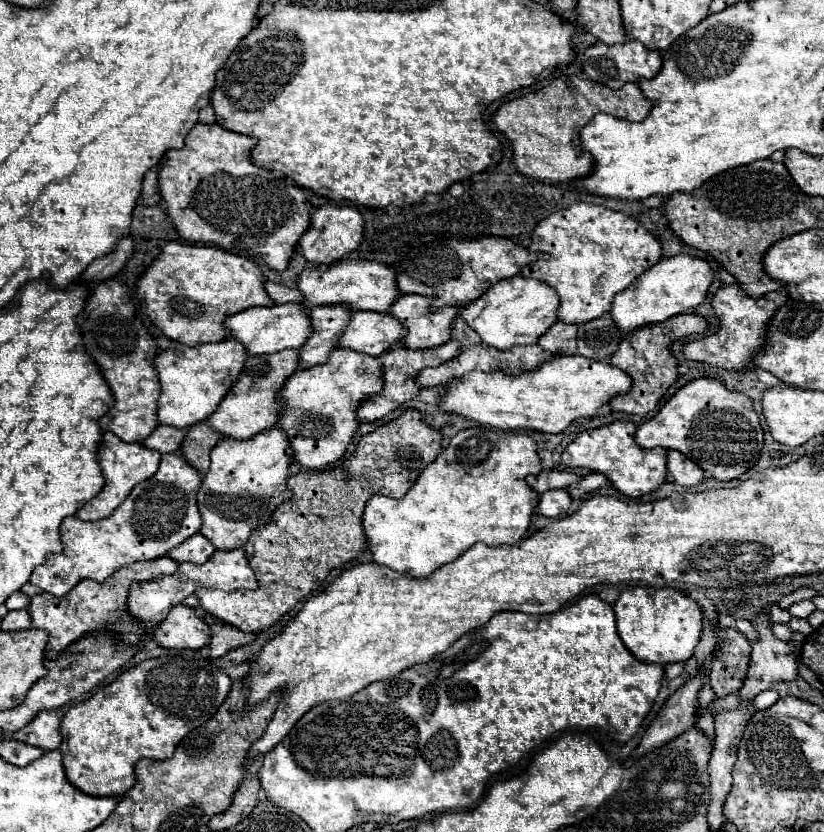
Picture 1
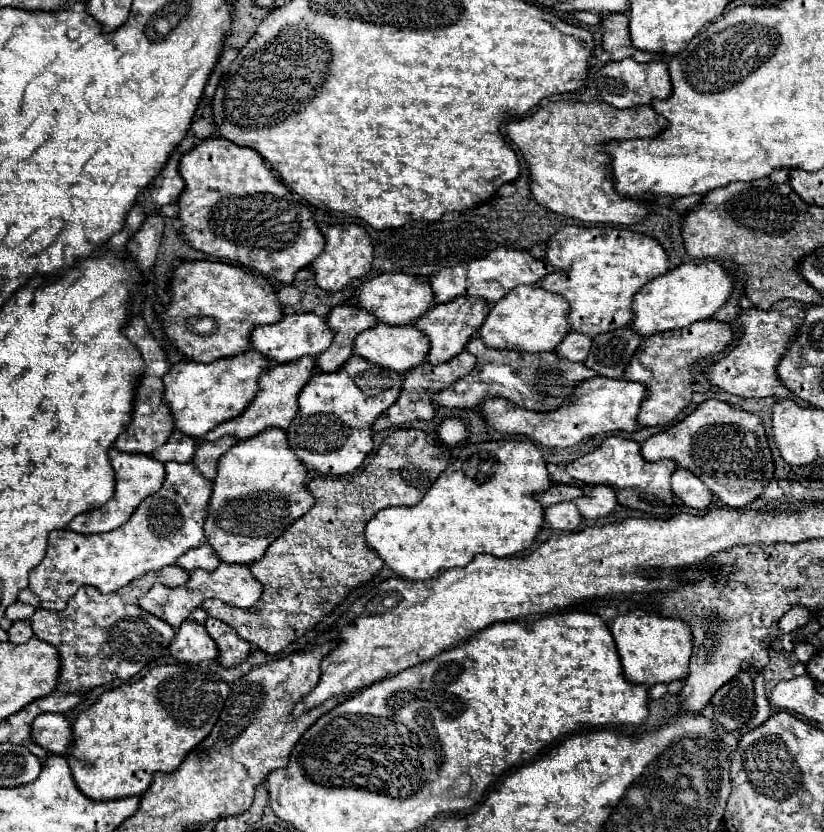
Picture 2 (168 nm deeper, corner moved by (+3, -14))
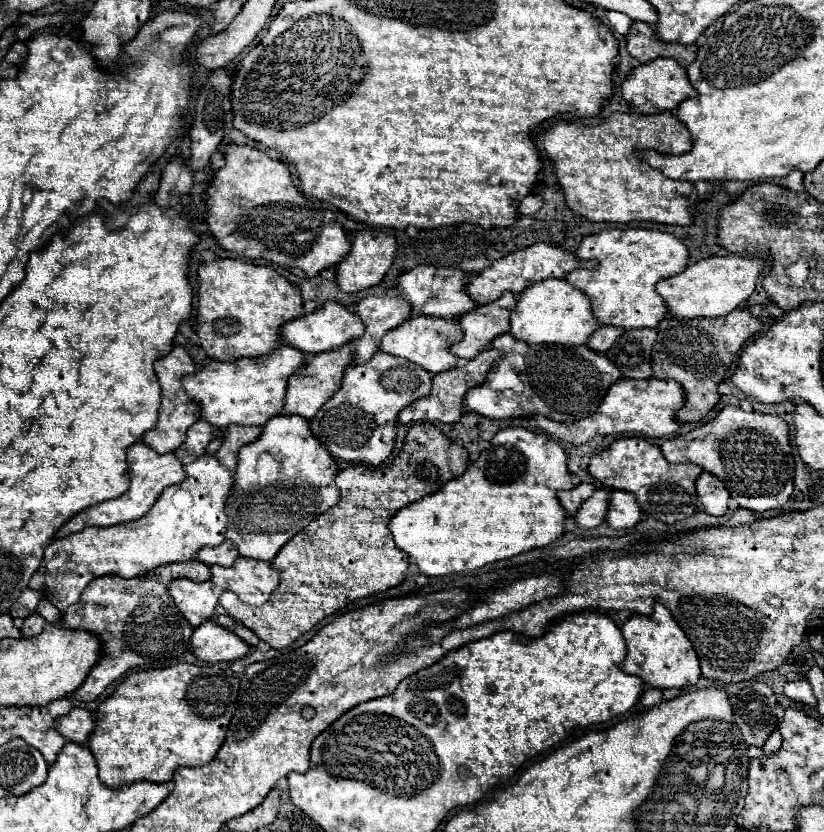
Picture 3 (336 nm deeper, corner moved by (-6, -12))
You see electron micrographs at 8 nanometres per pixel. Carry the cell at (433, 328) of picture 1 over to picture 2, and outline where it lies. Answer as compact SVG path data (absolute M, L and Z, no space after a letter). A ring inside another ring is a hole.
M459 298L447 304L435 304L431 310L425 312L425 316L421 316L419 320L415 320L415 326L419 326L419 330L427 332L429 340L431 340L431 350L427 356L427 362L431 364L443 364L451 358L455 358L457 354L461 354L467 346L467 342L471 340L471 336L479 334L479 328L483 326L485 318L489 314L489 304L483 298Z

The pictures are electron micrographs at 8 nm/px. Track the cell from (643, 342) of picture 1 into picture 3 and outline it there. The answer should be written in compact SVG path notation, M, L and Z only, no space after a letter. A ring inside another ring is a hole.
M738 308L720 318L664 318L658 324L658 340L652 352L654 378L672 378L684 388L684 406L676 412L678 422L700 422L714 408L720 394L716 386L722 382L726 368L732 364L748 338L762 330L760 320L746 308Z

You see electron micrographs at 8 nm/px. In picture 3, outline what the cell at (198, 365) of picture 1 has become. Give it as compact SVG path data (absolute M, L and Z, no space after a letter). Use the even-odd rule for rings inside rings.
M282 344L278 350L260 356L260 358L240 358L236 362L220 362L210 360L194 374L186 374L182 378L182 386L186 394L198 402L200 418L216 428L226 428L230 424L246 424L246 426L262 426L268 418L278 416L284 404L286 382L292 372L296 372L306 360L296 348Z

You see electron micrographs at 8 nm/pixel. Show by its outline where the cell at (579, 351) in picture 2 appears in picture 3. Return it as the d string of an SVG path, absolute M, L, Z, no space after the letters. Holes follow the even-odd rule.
M598 326L598 330L594 330L586 346L596 352L606 352L622 332L624 332L622 328L614 328L614 326Z

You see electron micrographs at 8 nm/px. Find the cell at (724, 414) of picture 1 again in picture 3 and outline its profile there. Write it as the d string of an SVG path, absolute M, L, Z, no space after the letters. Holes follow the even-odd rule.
M730 404L724 406L714 420L694 428L692 432L664 440L660 450L672 464L694 462L706 472L718 476L738 506L754 512L784 506L792 494L794 460L788 442L788 424L780 416L744 412Z

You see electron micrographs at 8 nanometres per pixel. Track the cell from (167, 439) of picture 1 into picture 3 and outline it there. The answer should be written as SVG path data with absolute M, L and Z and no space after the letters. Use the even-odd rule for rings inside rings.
M198 420L196 424L192 424L186 432L186 440L184 444L174 450L176 458L182 462L182 464L190 464L194 462L198 456L202 456L206 452L206 446L212 438L216 438L216 434L220 434L220 428L214 428L210 426L208 422L204 420Z

